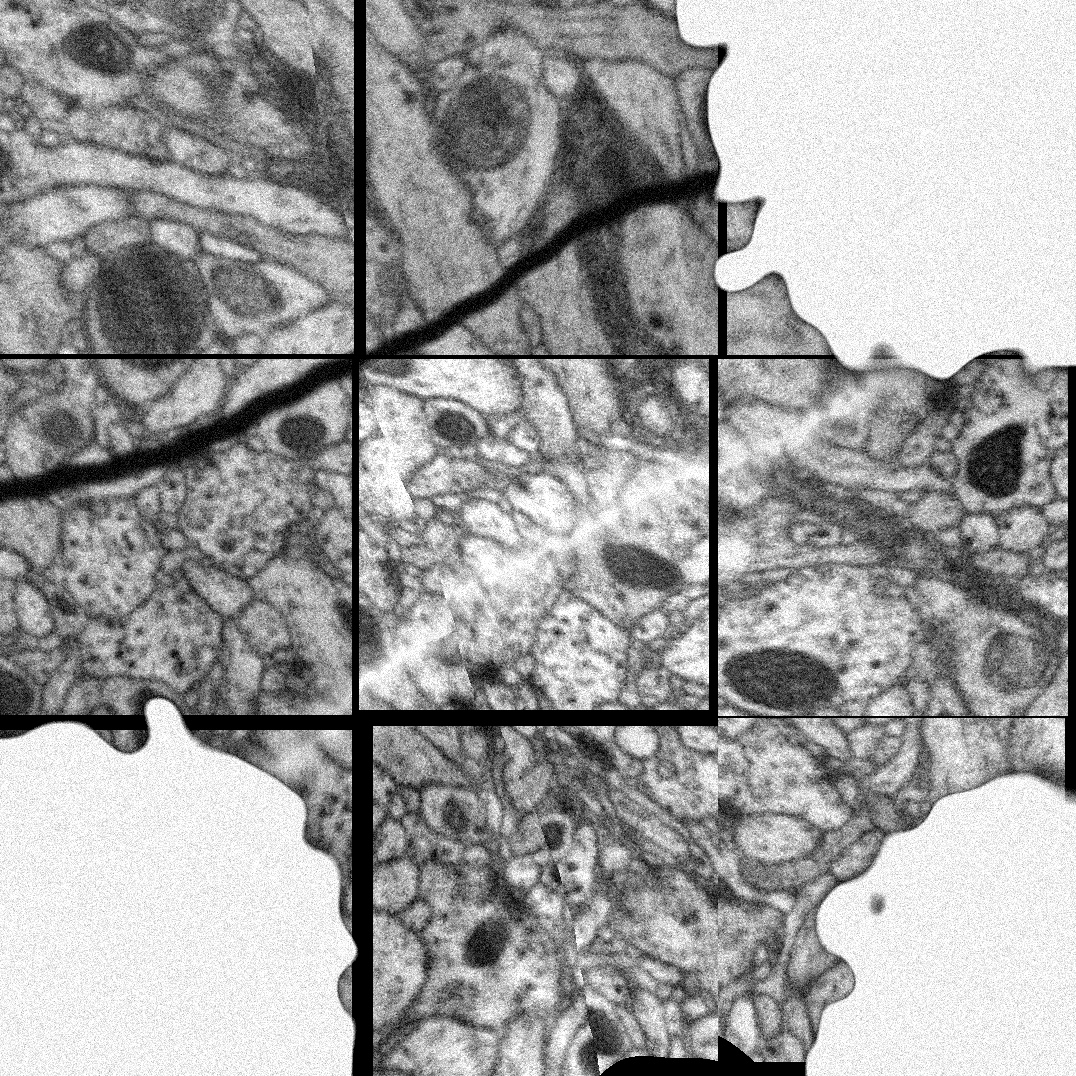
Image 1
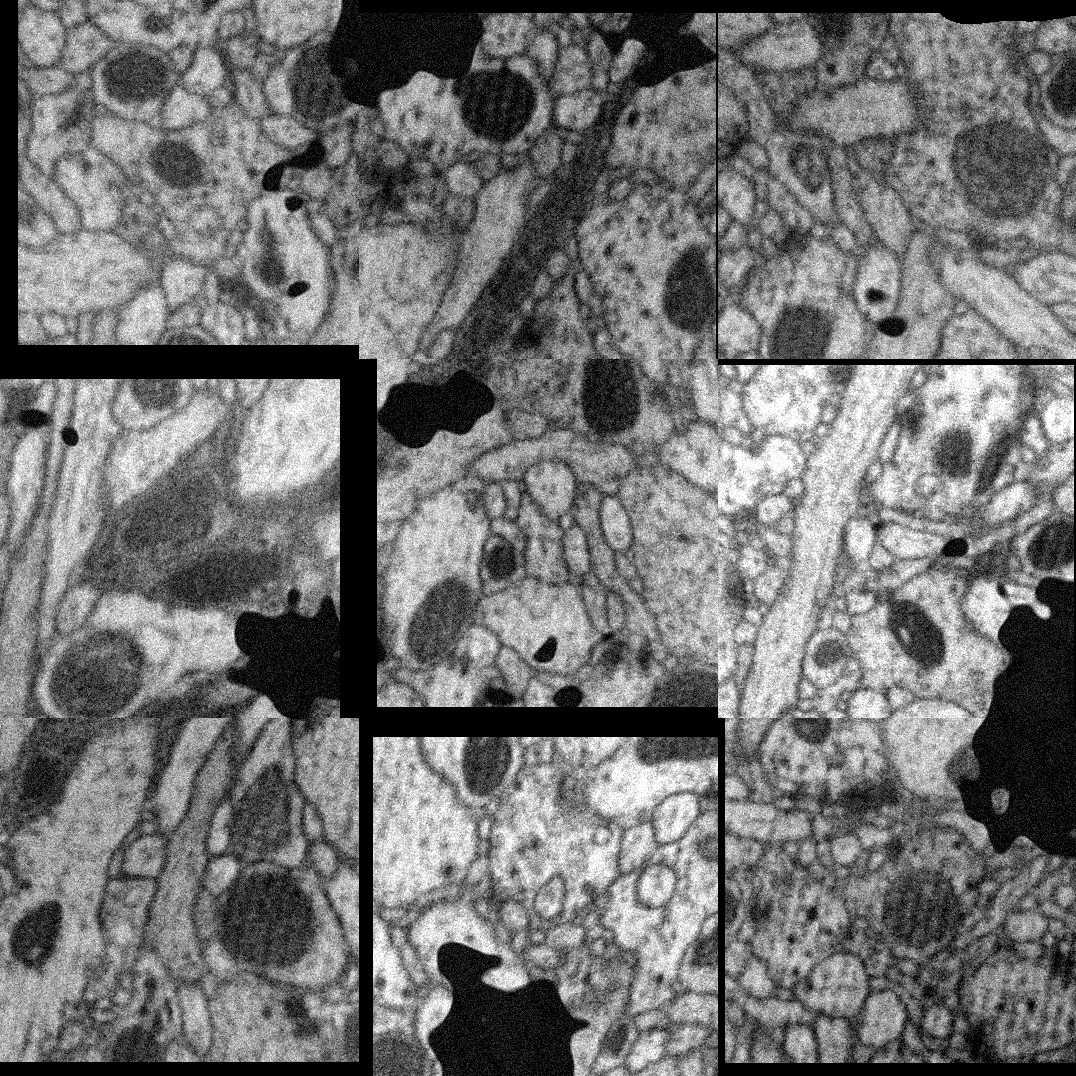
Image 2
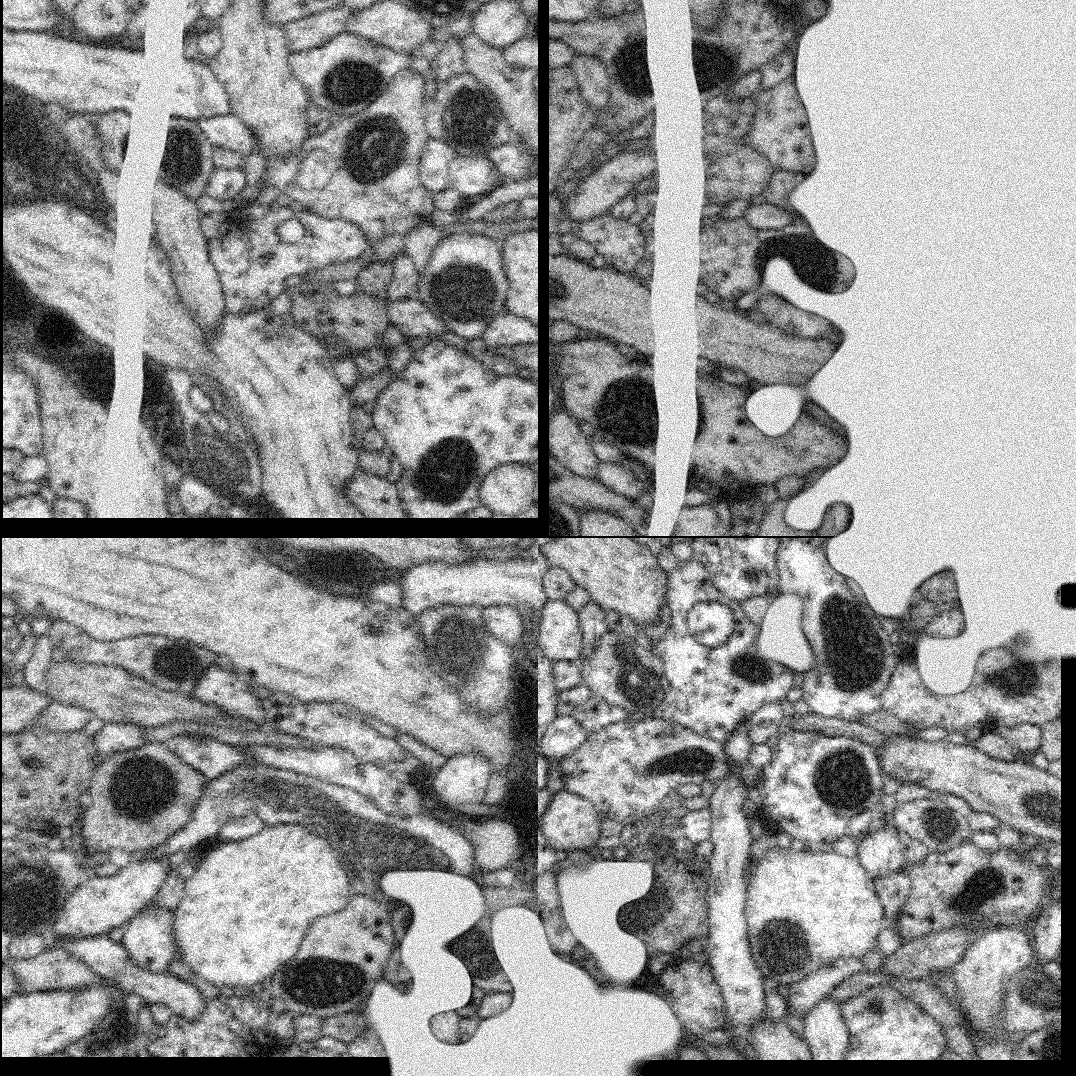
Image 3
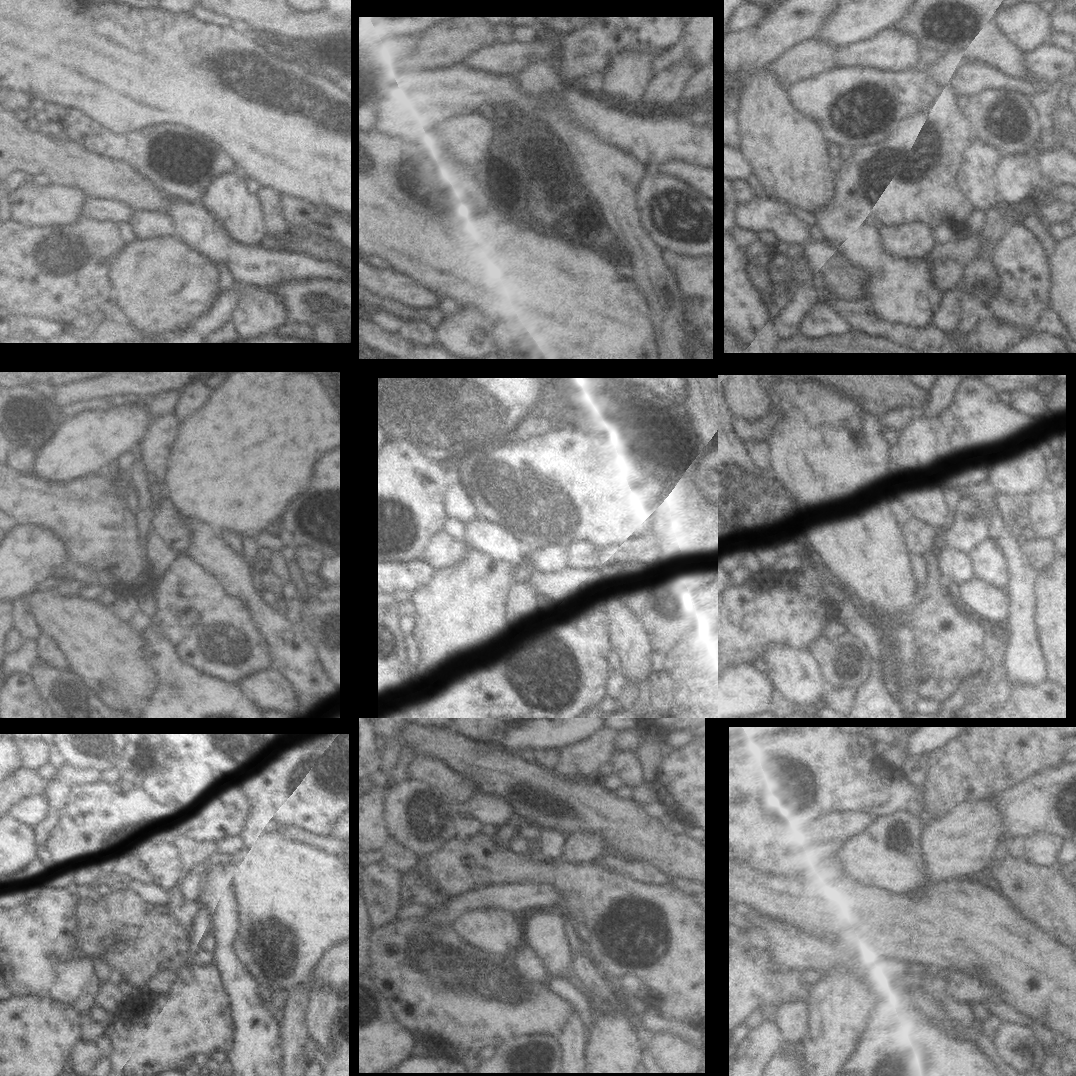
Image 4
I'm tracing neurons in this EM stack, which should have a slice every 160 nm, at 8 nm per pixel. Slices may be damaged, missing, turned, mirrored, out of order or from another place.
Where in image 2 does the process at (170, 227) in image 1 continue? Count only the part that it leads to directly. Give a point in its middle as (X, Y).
(221, 870)

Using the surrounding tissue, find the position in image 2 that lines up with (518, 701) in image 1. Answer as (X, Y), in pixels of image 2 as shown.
(753, 549)

